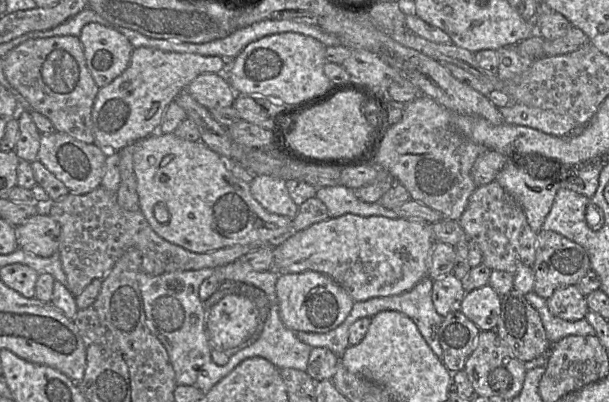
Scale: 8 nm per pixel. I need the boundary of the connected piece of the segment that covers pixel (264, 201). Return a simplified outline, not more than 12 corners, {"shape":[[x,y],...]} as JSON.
{"shape":[[255,175],[252,196],[268,212],[294,218],[286,181]]}

